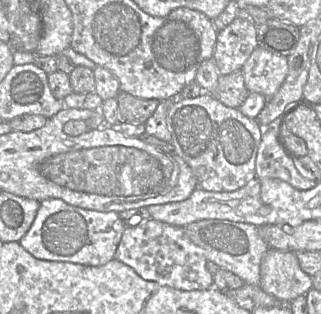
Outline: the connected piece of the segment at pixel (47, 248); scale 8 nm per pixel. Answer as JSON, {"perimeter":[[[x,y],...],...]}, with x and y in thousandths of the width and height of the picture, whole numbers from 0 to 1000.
{"perimeter":[[[159,631],[125,640],[100,720],[56,777],[118,828],[305,850],[358,828],[389,726],[364,675],[262,666]]]}

